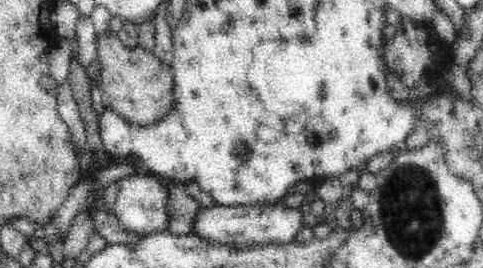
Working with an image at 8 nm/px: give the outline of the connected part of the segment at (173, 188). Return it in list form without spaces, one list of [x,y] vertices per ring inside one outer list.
[[[174,182],[168,185],[169,190],[169,232],[174,235],[190,235],[194,233],[196,217],[200,215],[201,205],[191,198],[184,189],[183,182]]]

